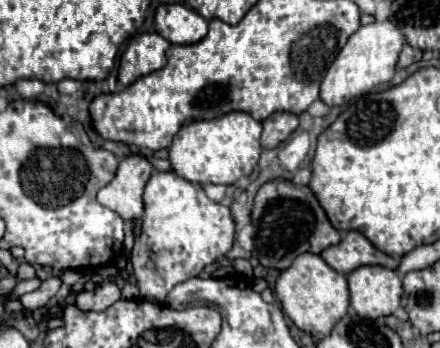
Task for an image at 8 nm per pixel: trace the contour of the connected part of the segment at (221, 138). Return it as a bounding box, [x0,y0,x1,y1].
[170,112,262,184]

